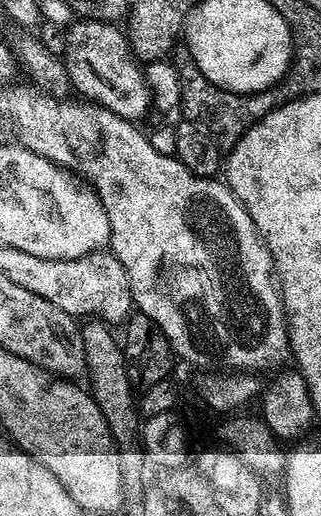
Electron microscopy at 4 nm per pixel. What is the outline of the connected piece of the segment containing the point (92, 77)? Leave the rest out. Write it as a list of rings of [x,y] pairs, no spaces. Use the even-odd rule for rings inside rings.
[[[91,18],[78,20],[65,31],[64,61],[70,73],[70,84],[75,91],[78,90],[83,99],[89,100],[96,106],[103,106],[116,116],[139,120],[146,114],[146,109],[152,106],[152,95],[150,85],[146,82],[146,71],[143,63],[139,61],[133,50],[130,48],[129,37],[118,31],[117,25],[109,22],[97,22]]]

